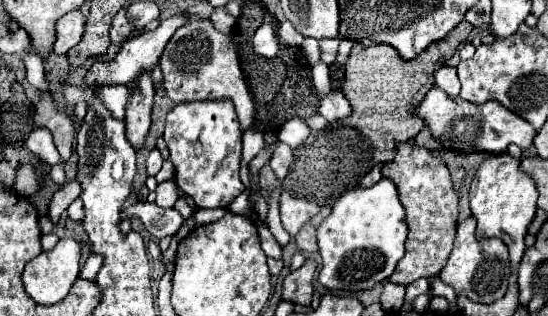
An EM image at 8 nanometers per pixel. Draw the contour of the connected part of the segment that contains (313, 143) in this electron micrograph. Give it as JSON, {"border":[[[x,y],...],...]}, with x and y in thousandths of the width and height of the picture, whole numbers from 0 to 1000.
{"border":[[[843,66],[818,104],[818,117],[770,161],[763,193],[734,193],[726,161],[708,142],[675,142],[664,155],[646,136],[628,206],[631,225],[624,256],[624,294],[639,320],[642,364],[620,383],[620,402],[642,402],[650,415],[617,415],[617,383],[602,389],[591,415],[573,415],[536,478],[533,535],[518,573],[540,573],[551,598],[544,598],[544,611],[529,598],[529,611],[580,649],[606,649],[624,611],[653,592],[657,566],[682,522],[712,516],[723,459],[755,440],[774,402],[774,377],[759,364],[759,339],[770,326],[785,275],[792,275],[792,225],[825,180],[832,149],[847,136],[858,104],[861,79]]]}

